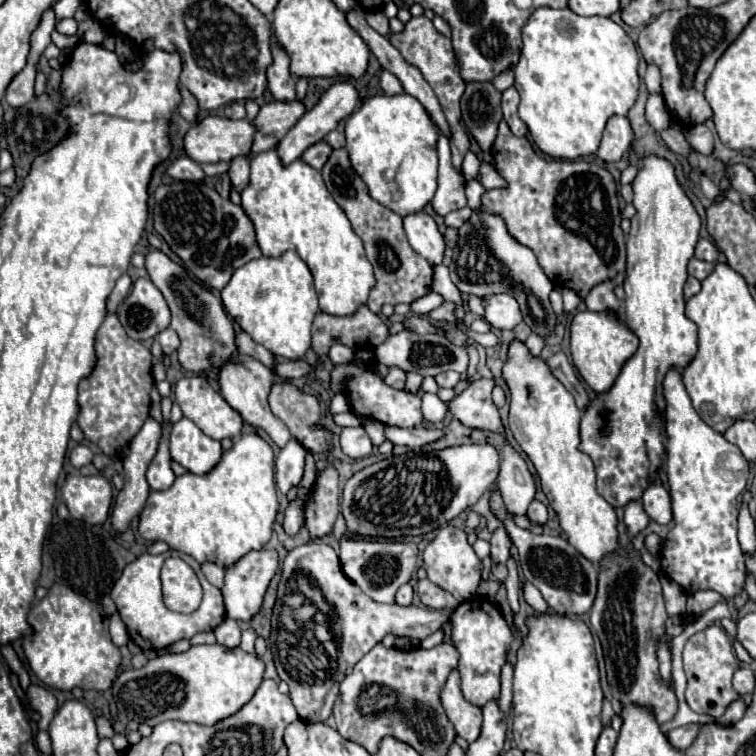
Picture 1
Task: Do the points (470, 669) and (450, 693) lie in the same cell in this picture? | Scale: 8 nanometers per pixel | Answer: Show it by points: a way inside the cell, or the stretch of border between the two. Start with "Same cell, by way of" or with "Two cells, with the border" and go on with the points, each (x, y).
Two cells, with the border (456, 669), (460, 672), (460, 687), (465, 700), (469, 704), (482, 709)

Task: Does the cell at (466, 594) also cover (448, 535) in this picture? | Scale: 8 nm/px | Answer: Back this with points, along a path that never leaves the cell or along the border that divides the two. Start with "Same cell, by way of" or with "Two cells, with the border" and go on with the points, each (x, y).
Same cell, by way of (456, 565)

